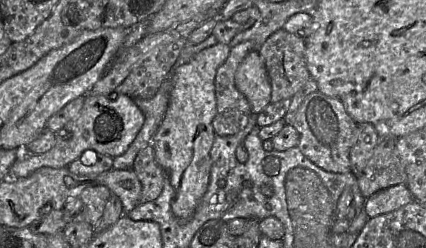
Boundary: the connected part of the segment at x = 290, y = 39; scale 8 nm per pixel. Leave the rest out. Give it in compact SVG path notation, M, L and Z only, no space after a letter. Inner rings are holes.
M285 29L270 35L259 50L264 59L271 83L271 101L290 100L291 97L311 78L306 64L305 39Z

